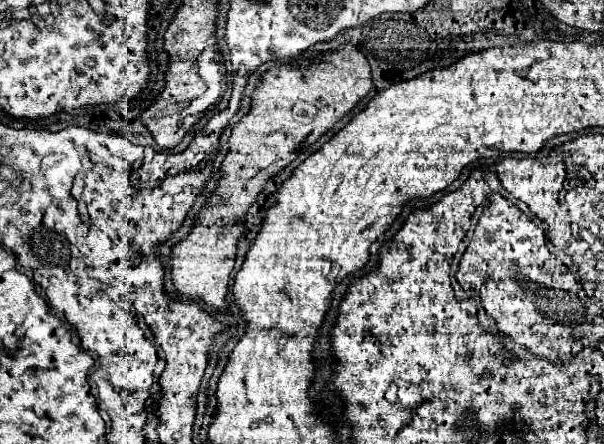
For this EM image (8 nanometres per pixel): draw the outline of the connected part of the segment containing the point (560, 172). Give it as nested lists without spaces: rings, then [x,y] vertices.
[[[552,152],[548,156],[528,156],[522,160],[516,158],[502,158],[498,164],[492,166],[492,170],[498,174],[498,180],[502,184],[504,190],[508,190],[516,200],[526,202],[532,215],[545,222],[549,216],[550,221],[555,221],[554,212],[557,212],[558,192],[564,186],[566,180],[566,168],[564,168],[564,160],[560,154]]]

